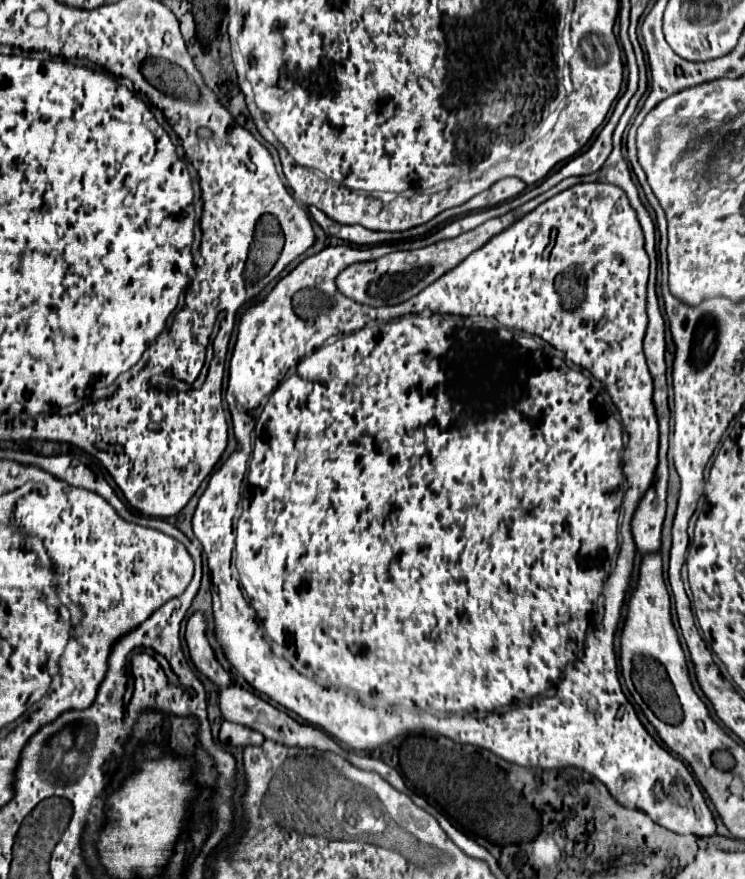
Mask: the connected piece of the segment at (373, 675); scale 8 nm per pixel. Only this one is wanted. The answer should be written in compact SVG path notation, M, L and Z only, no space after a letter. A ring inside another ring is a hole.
M576 184L556 194L532 210L532 214L520 218L500 236L494 236L484 248L470 254L460 266L454 268L454 272L448 272L418 296L398 306L368 308L350 300L336 288L336 276L344 268L368 260L372 260L372 248L356 248L348 244L324 248L322 252L302 260L274 286L274 290L262 302L246 310L240 320L238 340L230 358L226 390L226 402L232 414L234 436L240 440L240 450L236 450L212 474L192 518L194 534L204 546L212 574L216 638L222 644L226 658L254 690L266 694L280 706L296 712L302 720L322 728L354 750L380 748L392 738L406 736L416 728L432 730L452 738L458 744L486 748L518 766L538 766L546 770L564 766L582 768L604 782L604 786L622 806L646 812L656 824L676 834L712 836L716 832L716 824L712 812L706 806L702 790L698 788L684 762L656 744L640 724L632 704L622 694L614 656L614 632L618 628L620 608L624 604L634 566L636 546L632 544L630 534L632 508L636 506L636 500L640 500L640 496L644 496L644 492L650 488L658 464L658 424L652 404L654 386L642 352L642 340L648 326L648 254L644 250L644 236L640 232L636 212L632 212L624 190L612 184ZM470 316L486 316L490 320L472 320ZM546 342L564 352L572 364L588 370L604 384L614 406L618 408L622 426L630 436L626 450L622 444L620 422L606 410L604 404L594 398L590 390L590 378L568 366L568 360L556 360L548 356ZM266 396L268 402L258 414ZM252 430L256 430L254 448L250 442ZM620 452L624 452L624 474L620 472ZM238 502L242 502L242 516L234 534L234 514ZM618 532L620 548L616 568L604 583L604 564L608 568L610 560L616 556ZM602 584L604 617L602 624L594 630L596 642L584 648L584 636L594 628L592 608L600 598ZM272 642L282 648L282 656L274 654ZM294 662L304 666L308 674L298 672ZM624 780L632 780L630 786L624 786Z

